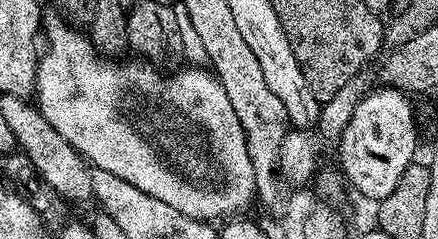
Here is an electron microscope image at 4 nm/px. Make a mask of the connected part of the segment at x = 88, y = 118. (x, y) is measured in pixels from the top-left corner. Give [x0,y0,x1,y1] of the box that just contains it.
[35,17,259,223]

